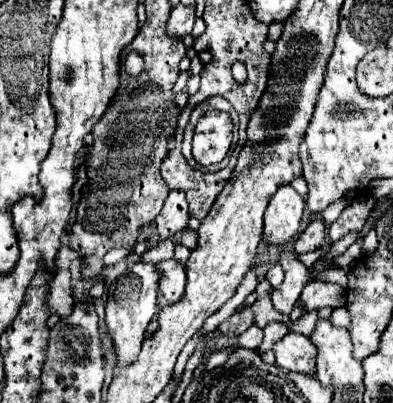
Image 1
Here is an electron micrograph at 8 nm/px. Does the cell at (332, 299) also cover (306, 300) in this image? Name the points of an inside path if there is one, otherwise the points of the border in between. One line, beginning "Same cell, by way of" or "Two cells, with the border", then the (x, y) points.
Same cell, by way of (319, 300)

